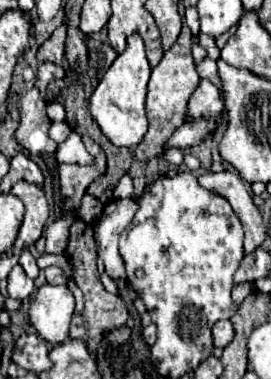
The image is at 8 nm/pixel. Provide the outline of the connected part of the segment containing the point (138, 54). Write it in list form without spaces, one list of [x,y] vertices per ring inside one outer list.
[[[130,34],[126,40],[126,50],[118,54],[118,58],[112,62],[100,84],[96,86],[94,94],[90,96],[90,112],[96,118],[100,130],[114,146],[136,146],[146,130],[148,120],[144,112],[144,100],[146,100],[146,84],[150,78],[150,66],[144,52],[144,42],[138,34]]]

